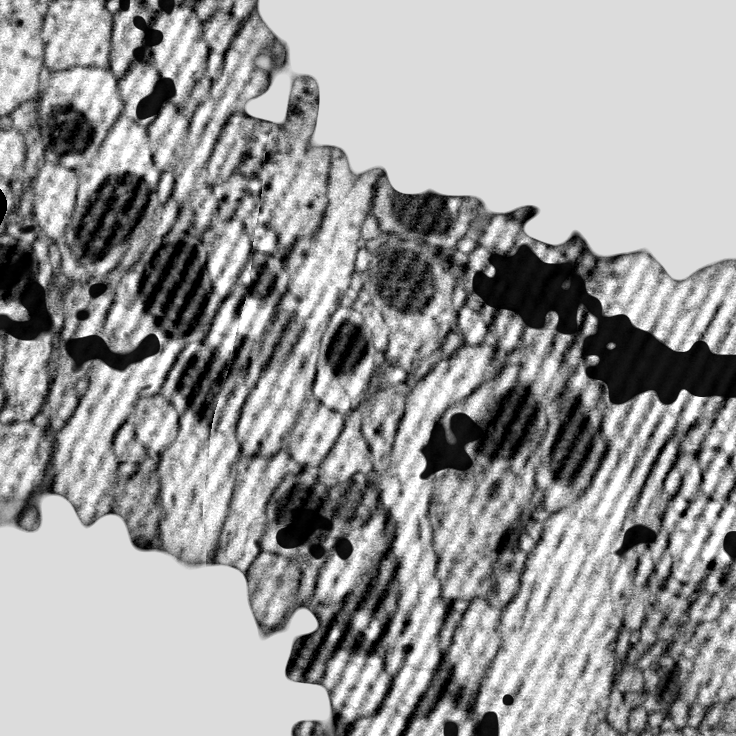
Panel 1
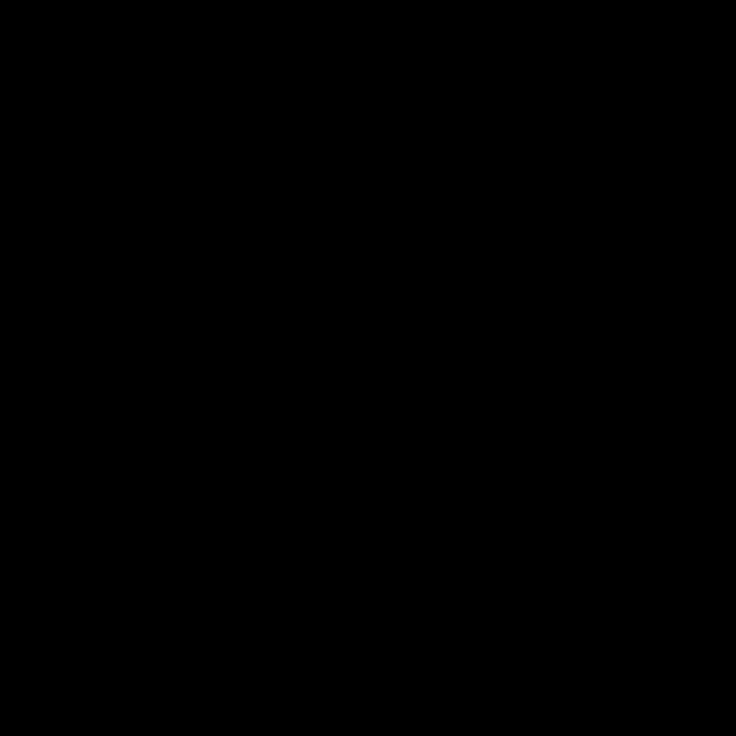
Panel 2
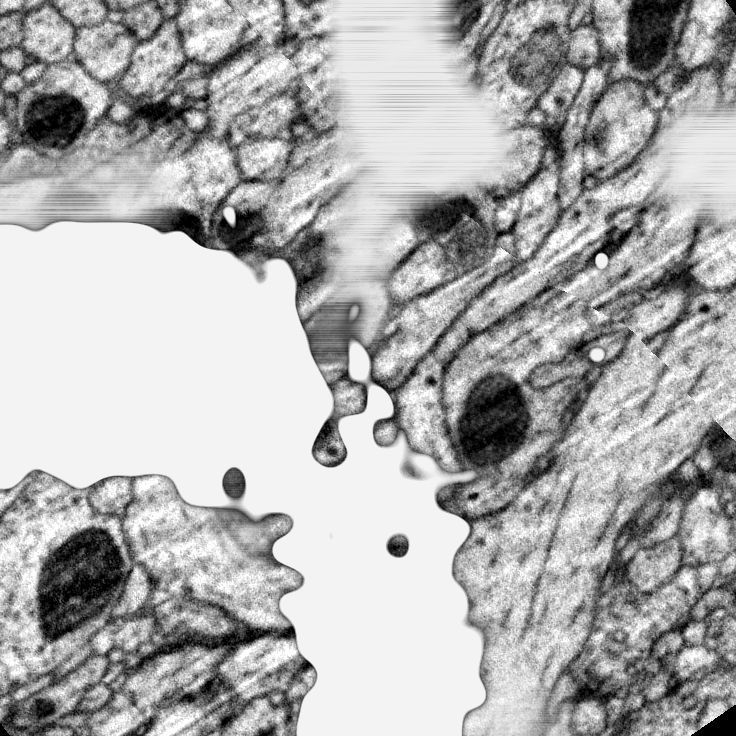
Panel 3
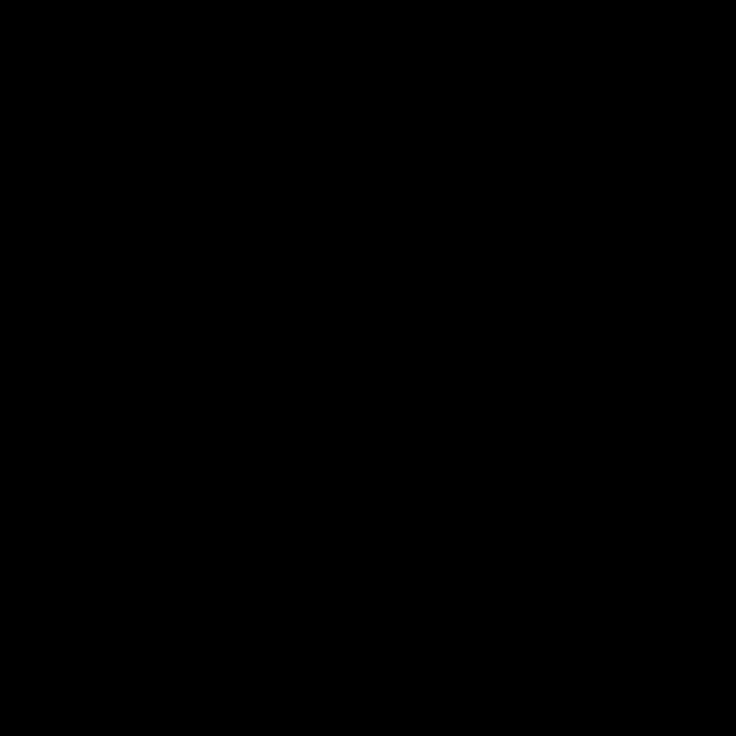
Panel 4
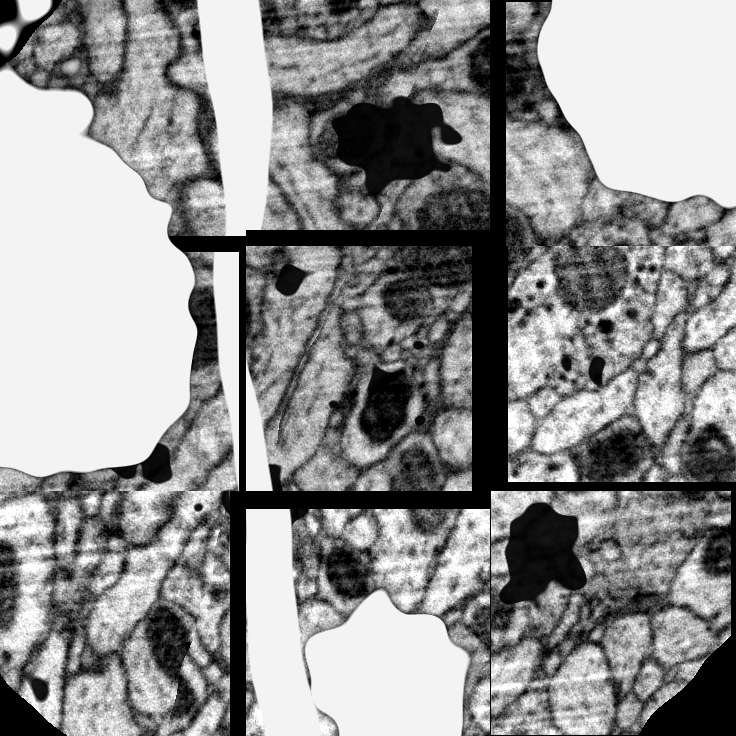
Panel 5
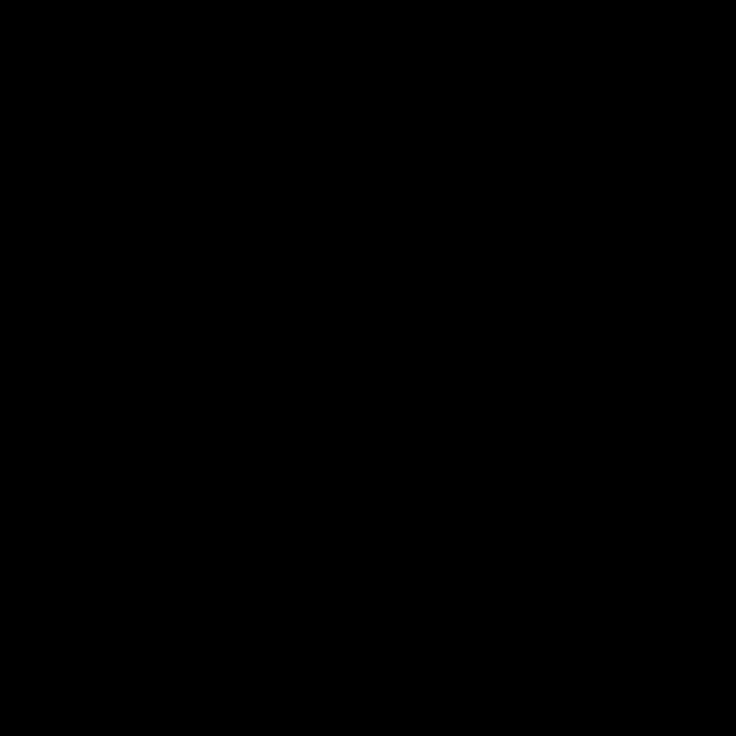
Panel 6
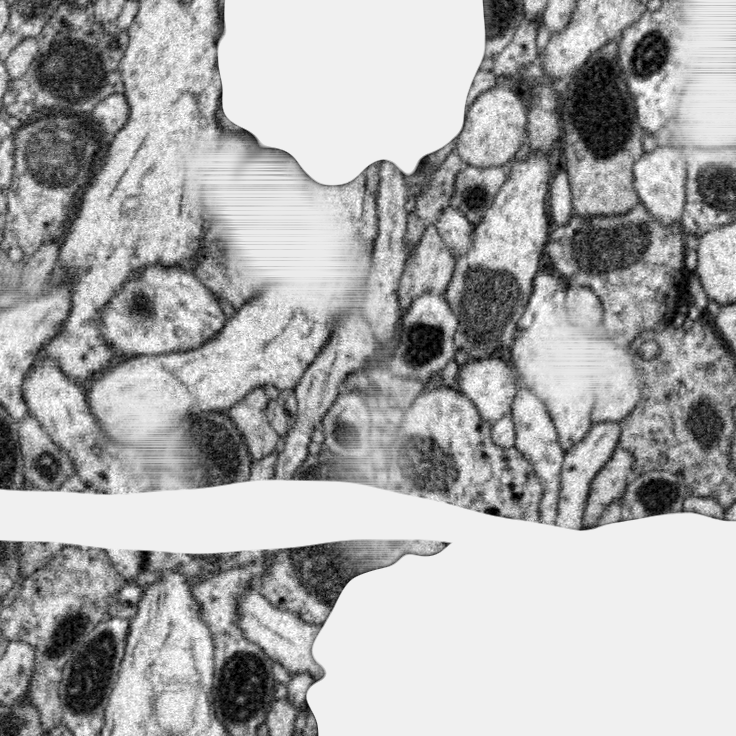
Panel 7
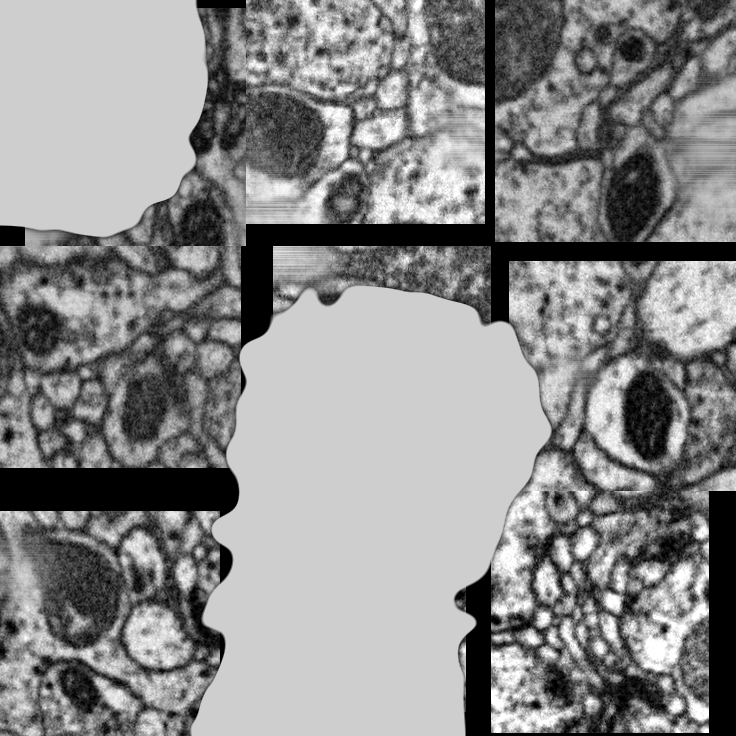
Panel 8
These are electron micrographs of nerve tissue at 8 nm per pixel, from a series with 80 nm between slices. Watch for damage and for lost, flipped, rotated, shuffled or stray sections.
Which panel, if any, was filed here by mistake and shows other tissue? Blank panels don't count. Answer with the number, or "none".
8

